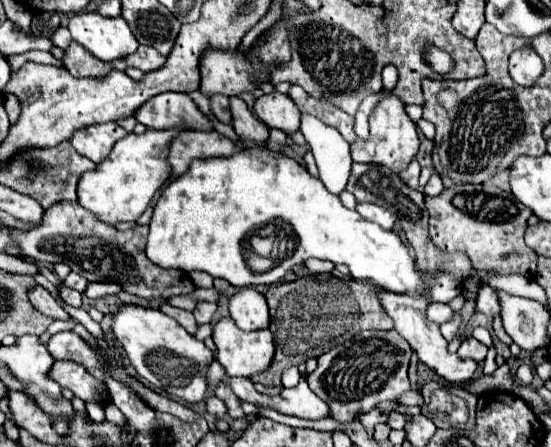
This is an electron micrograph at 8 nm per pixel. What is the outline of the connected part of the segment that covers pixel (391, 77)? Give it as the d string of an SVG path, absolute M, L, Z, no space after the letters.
M393 64L386 65L382 71L382 82L385 90L393 90L398 81L398 70Z

